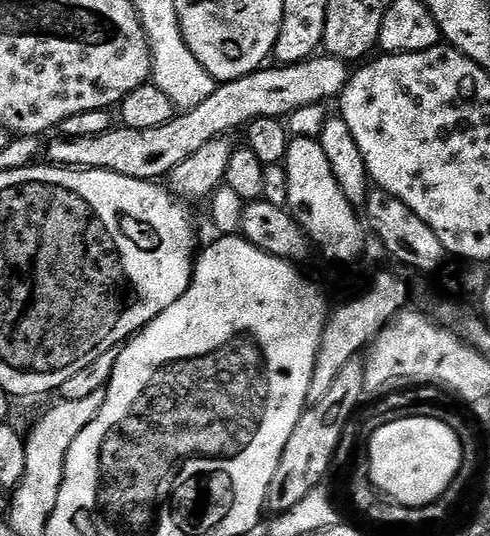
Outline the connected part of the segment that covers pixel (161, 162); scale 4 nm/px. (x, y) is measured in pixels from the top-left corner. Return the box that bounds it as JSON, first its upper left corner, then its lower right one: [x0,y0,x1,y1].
[44,54,351,182]

